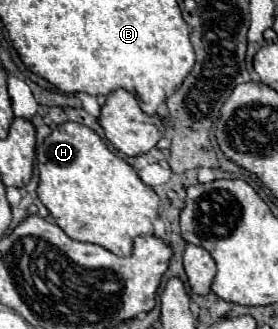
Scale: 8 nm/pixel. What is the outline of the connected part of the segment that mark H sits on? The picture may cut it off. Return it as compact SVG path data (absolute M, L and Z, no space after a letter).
M61 123L51 135L37 147L37 167L39 167L39 187L37 195L41 203L49 209L57 225L75 241L97 243L119 257L131 255L131 245L135 237L153 235L153 221L157 219L161 199L157 193L145 185L133 167L107 149L103 139L85 125L79 123Z

